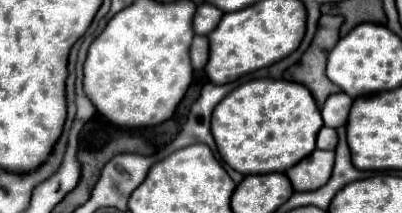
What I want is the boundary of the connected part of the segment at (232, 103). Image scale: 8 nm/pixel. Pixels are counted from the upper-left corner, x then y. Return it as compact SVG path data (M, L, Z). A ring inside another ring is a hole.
M252 79L230 91L212 113L218 153L242 175L284 173L316 149L316 135L322 125L312 93L304 85L284 79Z

